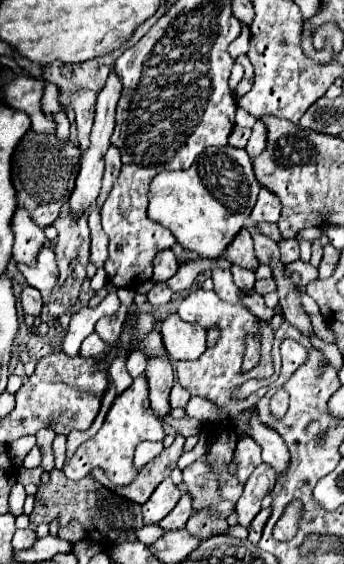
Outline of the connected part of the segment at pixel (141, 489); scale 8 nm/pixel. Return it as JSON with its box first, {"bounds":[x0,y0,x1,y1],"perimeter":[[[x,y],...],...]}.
{"bounds":[112,435,184,505],"perimeter":[[[176,435],[174,443],[168,449],[164,449],[156,459],[152,459],[148,465],[144,465],[128,487],[114,485],[112,491],[142,505],[152,495],[152,491],[176,469],[176,463],[182,455],[182,445],[184,445],[184,437]]]}

